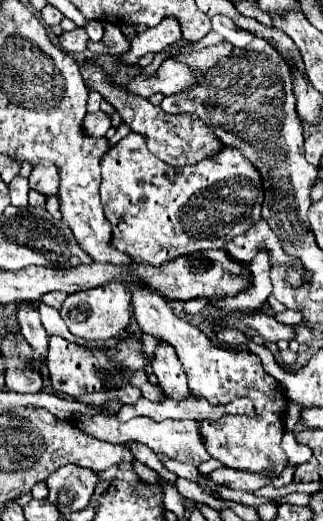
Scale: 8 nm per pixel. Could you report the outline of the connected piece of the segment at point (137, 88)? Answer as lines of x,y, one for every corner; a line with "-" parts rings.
165,59
153,75
137,75
127,85
127,89
143,97
151,97
153,93
175,95
185,87
191,87
193,83
195,83
195,71
189,65
177,59

